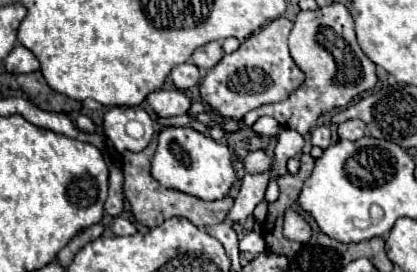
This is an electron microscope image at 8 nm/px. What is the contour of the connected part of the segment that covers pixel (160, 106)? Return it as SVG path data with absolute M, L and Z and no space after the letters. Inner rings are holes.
M159 89L147 95L149 107L155 111L157 117L175 117L185 115L191 107L191 101L179 89Z

